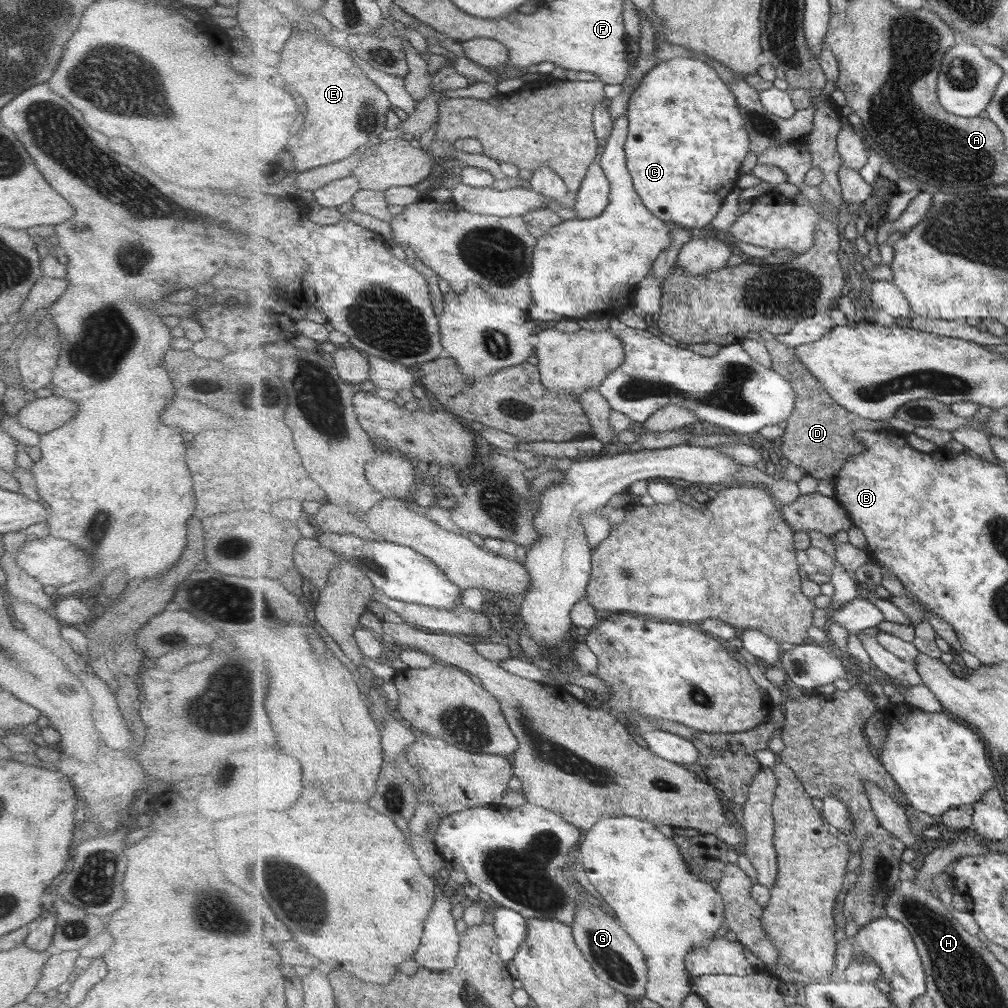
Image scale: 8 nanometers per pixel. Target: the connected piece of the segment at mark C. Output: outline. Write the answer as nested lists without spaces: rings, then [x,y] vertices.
[[[675,57],[671,60],[659,63],[653,70],[650,70],[645,78],[641,80],[639,86],[634,90],[628,104],[628,119],[630,120],[629,137],[625,144],[625,153],[628,157],[628,170],[630,171],[636,191],[641,196],[641,201],[657,219],[664,220],[666,223],[673,222],[686,227],[694,232],[710,226],[713,219],[719,215],[723,204],[726,202],[734,189],[741,175],[741,164],[749,156],[751,138],[749,129],[746,126],[744,114],[741,112],[737,102],[736,94],[729,90],[729,86],[721,80],[721,75],[709,64],[694,58]]]

